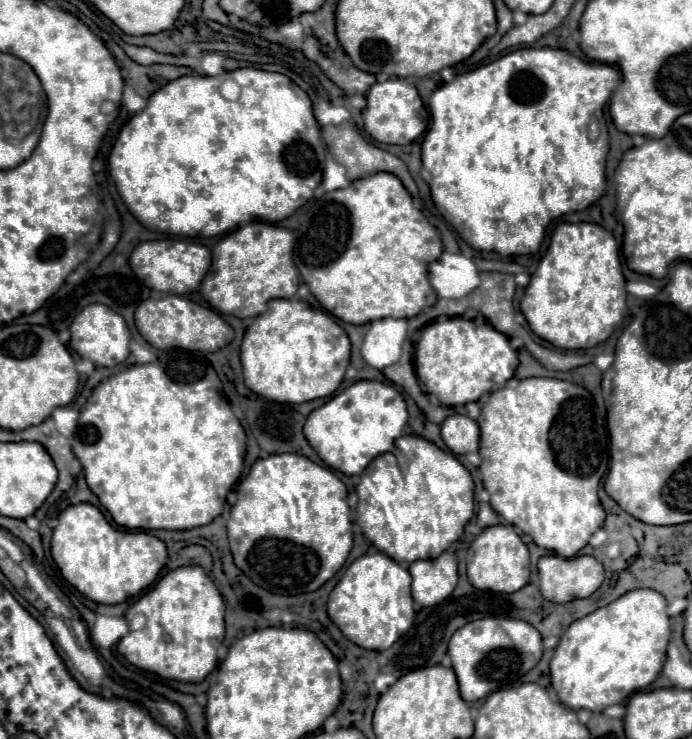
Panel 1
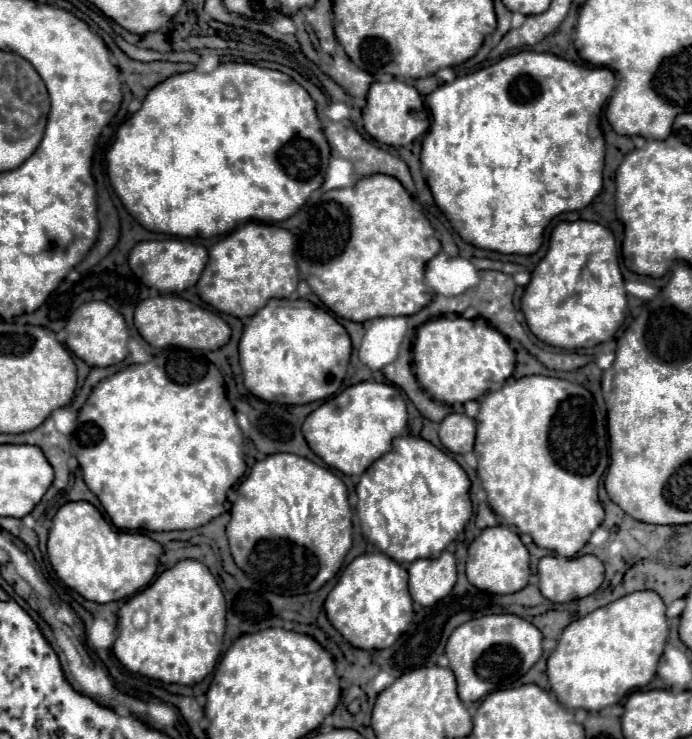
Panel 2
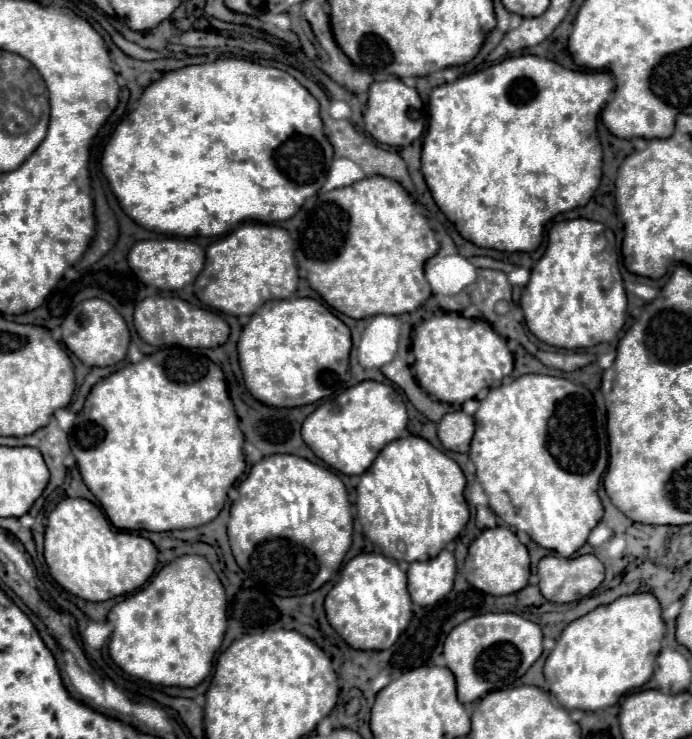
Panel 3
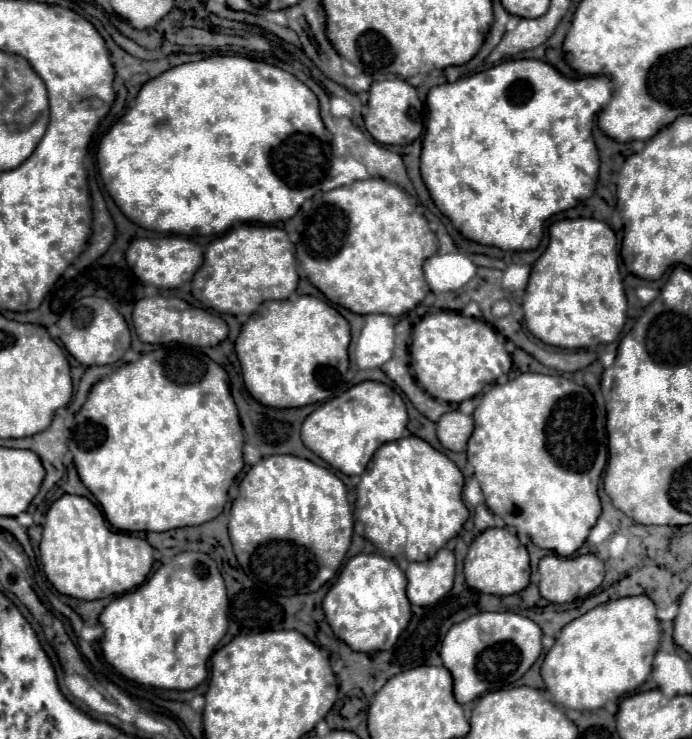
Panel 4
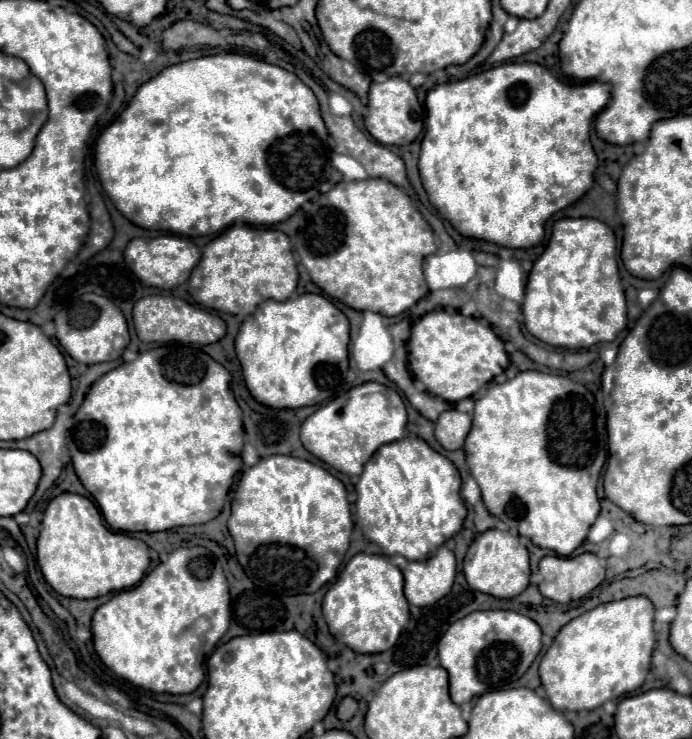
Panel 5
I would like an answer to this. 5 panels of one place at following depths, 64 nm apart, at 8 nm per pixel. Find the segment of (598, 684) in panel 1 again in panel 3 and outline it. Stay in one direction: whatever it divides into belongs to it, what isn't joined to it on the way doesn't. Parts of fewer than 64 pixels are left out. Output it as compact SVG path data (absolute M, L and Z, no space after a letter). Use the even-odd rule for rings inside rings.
M632 594L614 600L612 604L598 606L586 616L570 622L544 664L544 678L550 684L550 694L566 710L600 710L614 706L626 692L642 688L652 672L654 660L660 652L660 642L664 638L664 620L660 616L662 608L652 594Z

